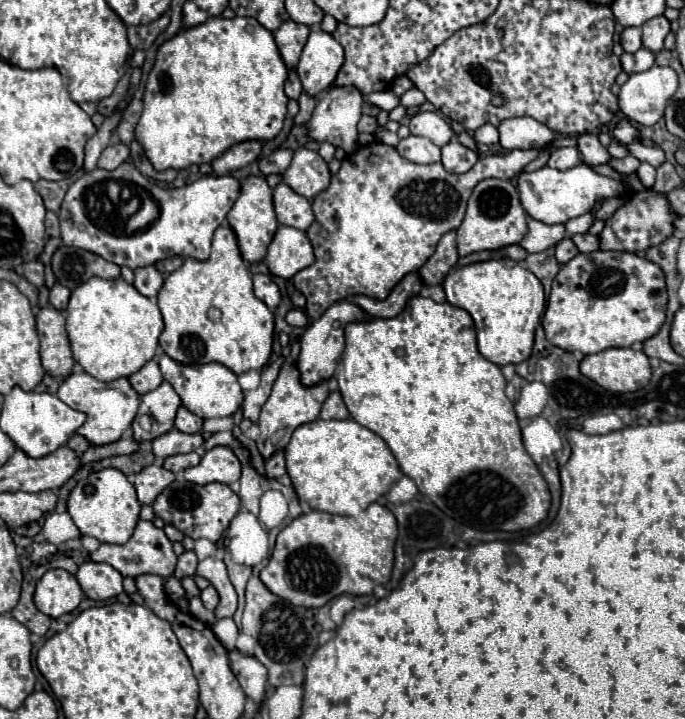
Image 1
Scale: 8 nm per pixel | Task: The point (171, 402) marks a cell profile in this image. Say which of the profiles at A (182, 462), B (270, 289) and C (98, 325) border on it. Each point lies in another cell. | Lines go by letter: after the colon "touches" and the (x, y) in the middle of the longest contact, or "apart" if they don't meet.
A: apart
B: apart
C: apart

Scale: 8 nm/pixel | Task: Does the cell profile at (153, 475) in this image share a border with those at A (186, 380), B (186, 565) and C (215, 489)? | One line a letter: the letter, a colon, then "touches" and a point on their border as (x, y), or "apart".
A: apart
B: apart
C: touches (164, 489)

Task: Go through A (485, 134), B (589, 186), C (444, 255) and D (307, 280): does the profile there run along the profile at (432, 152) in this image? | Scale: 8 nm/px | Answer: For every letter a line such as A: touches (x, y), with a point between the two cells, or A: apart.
A: apart
B: apart
C: apart
D: touches (413, 162)

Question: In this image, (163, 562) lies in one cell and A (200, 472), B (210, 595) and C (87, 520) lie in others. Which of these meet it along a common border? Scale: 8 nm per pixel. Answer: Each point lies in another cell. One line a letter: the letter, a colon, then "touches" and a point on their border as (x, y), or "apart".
A: apart
B: apart
C: touches (126, 541)

